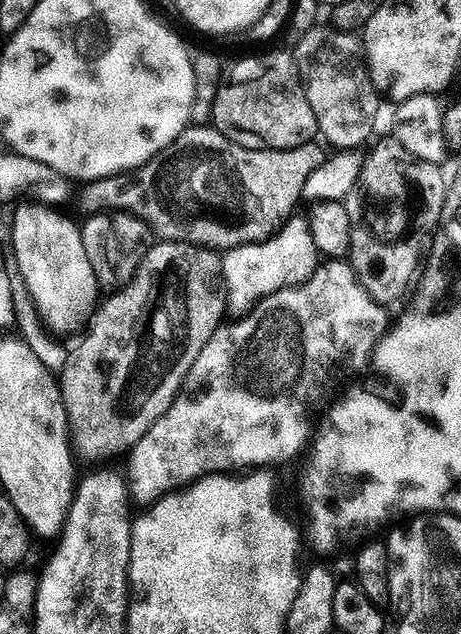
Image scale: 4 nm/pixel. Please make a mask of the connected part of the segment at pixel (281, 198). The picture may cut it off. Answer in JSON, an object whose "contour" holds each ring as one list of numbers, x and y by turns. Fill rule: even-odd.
{"contour":[[189,124,174,143,151,157,145,165,128,173,115,173,87,182,88,195,84,205,89,214,111,211,134,215,147,223,157,238,165,241,185,241,191,245,205,245,207,249,227,251,246,243,266,240,293,216,295,209,292,208,302,201,300,192,303,184,326,158,325,146,316,144,293,149,243,149,211,124]]}

